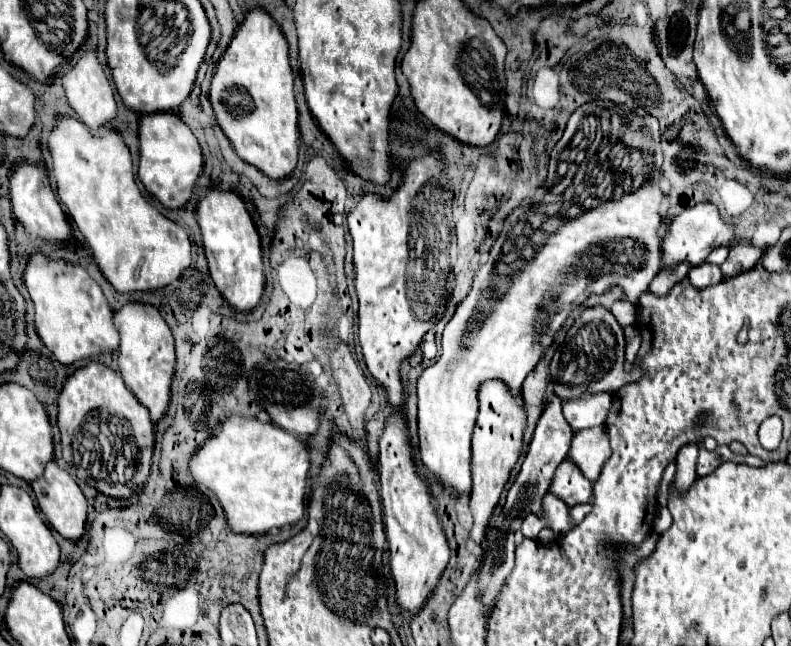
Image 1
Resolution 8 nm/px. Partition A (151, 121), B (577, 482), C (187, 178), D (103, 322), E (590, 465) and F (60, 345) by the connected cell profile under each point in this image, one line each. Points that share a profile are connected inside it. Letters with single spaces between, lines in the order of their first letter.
A C
B
D F
E

